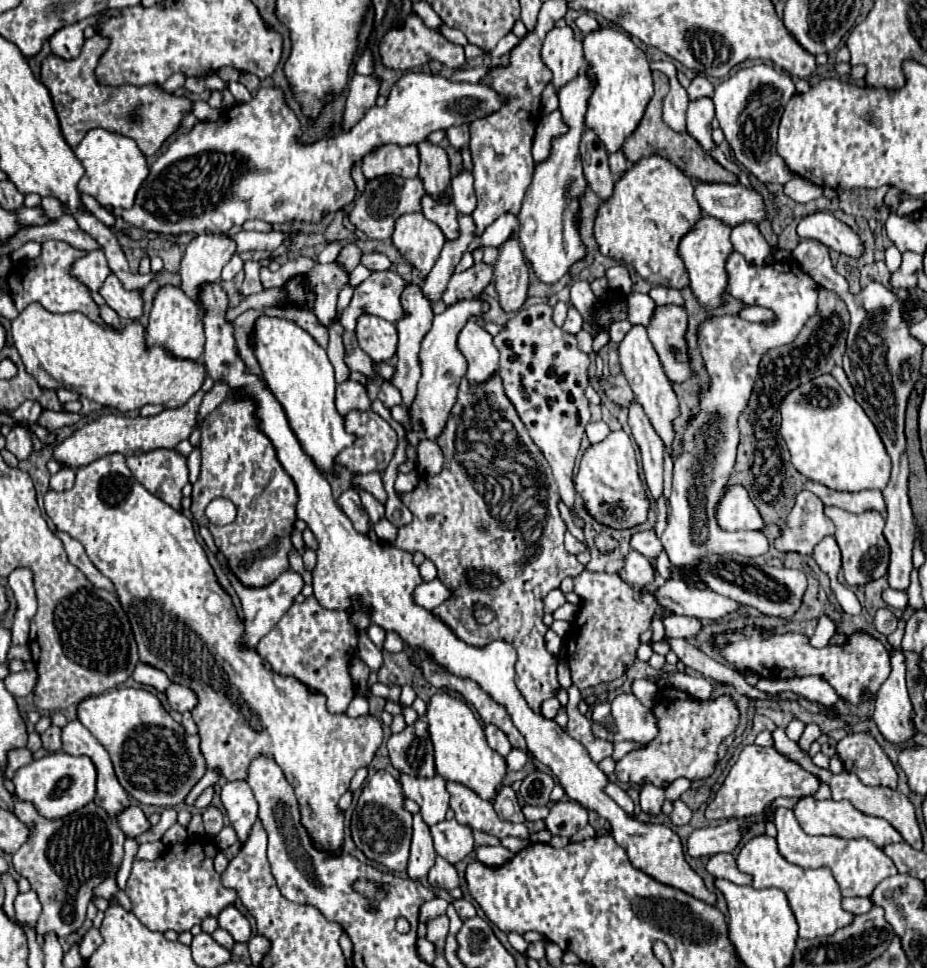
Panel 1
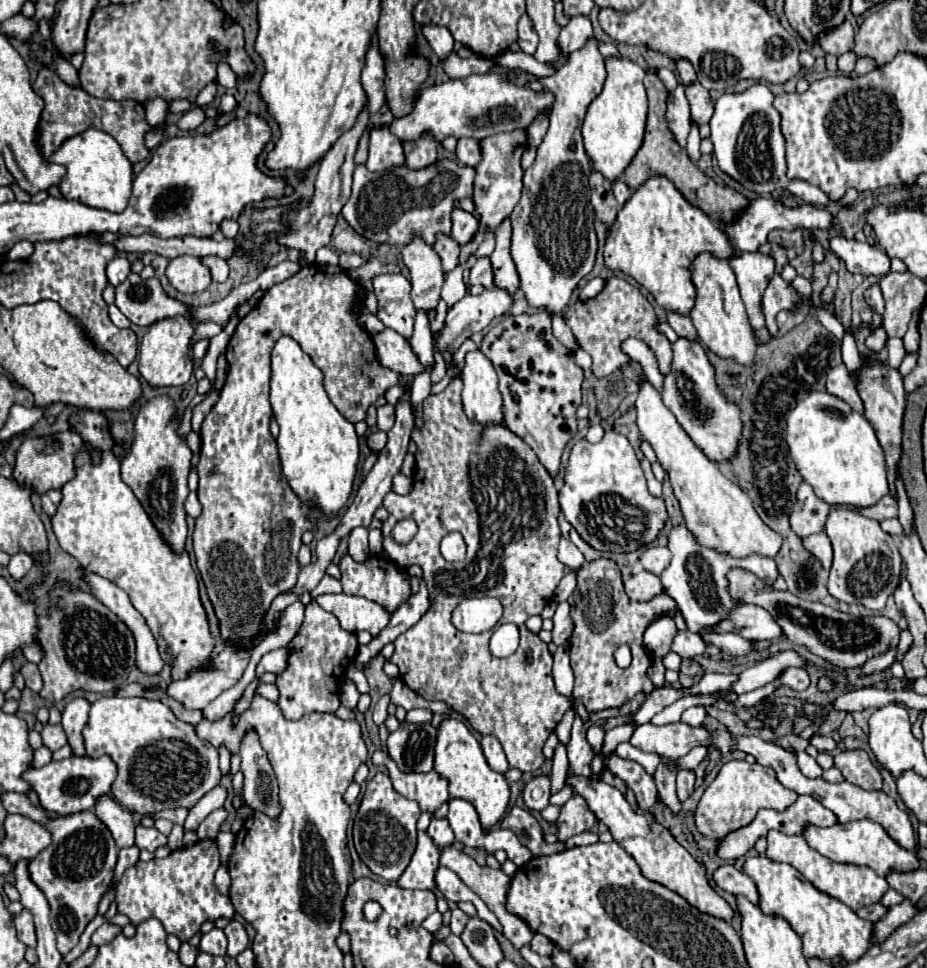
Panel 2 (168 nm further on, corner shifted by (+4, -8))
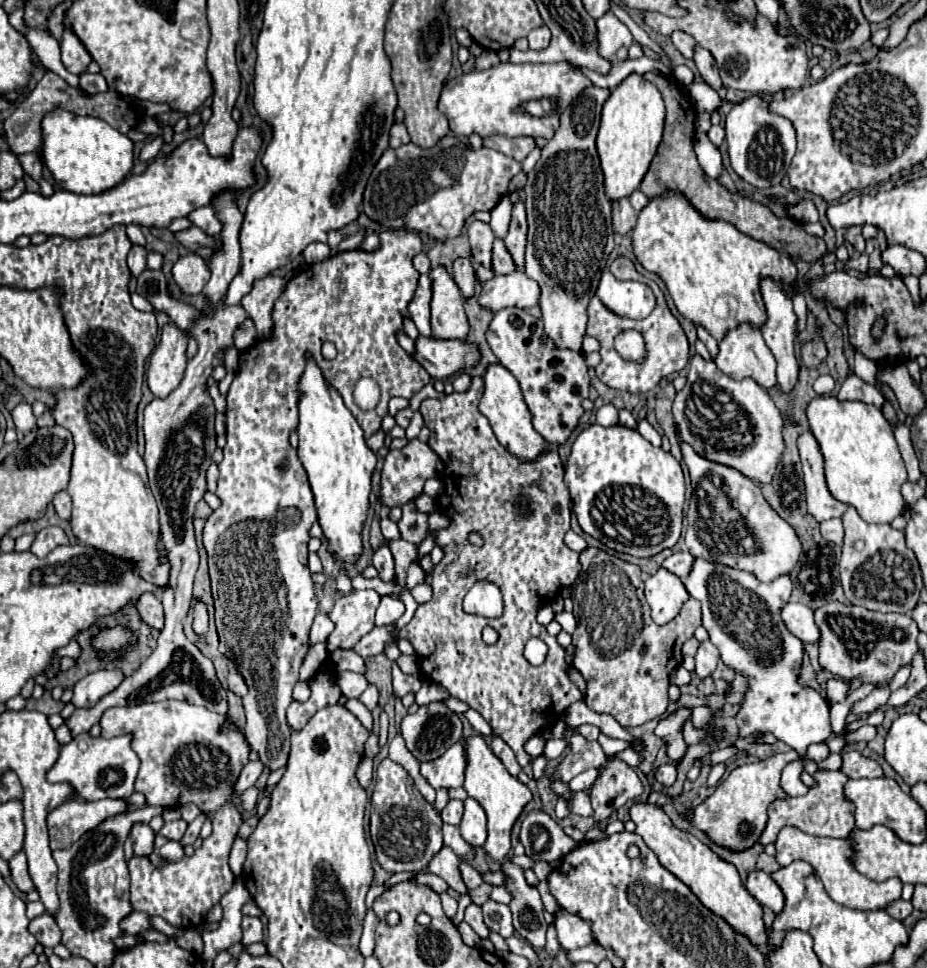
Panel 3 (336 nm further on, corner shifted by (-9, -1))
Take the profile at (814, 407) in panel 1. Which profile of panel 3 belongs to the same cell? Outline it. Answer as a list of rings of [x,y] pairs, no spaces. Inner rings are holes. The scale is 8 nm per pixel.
[[[823,395],[809,403],[807,417],[825,457],[825,477],[831,495],[841,503],[853,505],[867,523],[891,523],[905,505],[901,483],[907,481],[907,471],[891,425],[881,409],[861,401],[839,401],[837,397]]]

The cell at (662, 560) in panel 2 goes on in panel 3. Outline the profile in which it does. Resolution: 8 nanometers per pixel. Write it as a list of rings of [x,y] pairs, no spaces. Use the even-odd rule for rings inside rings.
[[[685,551],[685,553],[673,553],[671,557],[667,557],[667,559],[665,559],[663,567],[665,567],[667,571],[675,573],[677,577],[685,579],[685,577],[689,575],[691,567],[693,567],[693,557],[691,557],[691,553],[689,553],[689,551]]]

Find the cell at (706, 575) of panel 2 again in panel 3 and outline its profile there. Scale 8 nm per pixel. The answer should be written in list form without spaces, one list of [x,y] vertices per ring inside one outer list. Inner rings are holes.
[[[695,559],[693,569],[687,579],[683,579],[683,585],[687,587],[689,595],[699,599],[703,603],[703,627],[709,631],[711,643],[719,649],[721,661],[725,667],[729,667],[735,675],[743,675],[747,679],[747,693],[741,703],[741,709],[735,715],[737,727],[739,727],[739,737],[751,737],[759,731],[771,731],[777,739],[787,743],[793,751],[797,751],[799,759],[791,761],[781,775],[781,789],[785,791],[787,797],[797,797],[805,795],[807,786],[801,786],[801,773],[815,775],[817,773],[817,763],[815,761],[805,761],[807,747],[811,743],[821,743],[831,735],[831,723],[829,723],[829,703],[811,687],[799,683],[799,671],[801,671],[801,661],[803,661],[803,643],[791,631],[787,631],[783,619],[781,619],[781,609],[783,603],[789,603],[791,595],[791,579],[779,577],[773,583],[761,583],[757,577],[751,573],[731,569],[725,565],[709,563],[705,559]]]

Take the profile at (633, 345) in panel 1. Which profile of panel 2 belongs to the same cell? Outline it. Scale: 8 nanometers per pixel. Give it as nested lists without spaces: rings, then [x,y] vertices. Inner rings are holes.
[[[648,380],[640,384],[636,398],[636,424],[640,434],[656,452],[660,466],[668,472],[674,494],[680,502],[684,524],[696,536],[696,540],[708,548],[716,548],[720,552],[728,552],[734,558],[746,558],[754,552],[774,558],[782,546],[782,536],[768,528],[760,516],[756,514],[748,494],[740,490],[732,480],[720,474],[714,462],[690,442],[690,436],[678,426],[674,414],[662,404],[660,392],[650,386]]]

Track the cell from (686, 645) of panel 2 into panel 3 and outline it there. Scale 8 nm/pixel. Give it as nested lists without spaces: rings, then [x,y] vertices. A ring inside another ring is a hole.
[[[703,641],[699,645],[699,651],[695,655],[695,673],[699,679],[705,679],[705,677],[711,677],[715,667],[717,667],[717,661],[719,661],[719,651],[717,647],[711,643],[711,641]]]

